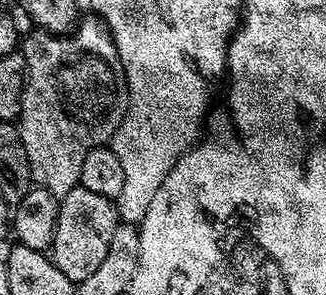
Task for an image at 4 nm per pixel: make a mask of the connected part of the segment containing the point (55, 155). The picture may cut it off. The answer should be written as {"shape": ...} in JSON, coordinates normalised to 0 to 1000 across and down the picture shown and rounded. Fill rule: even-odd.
{"shape":[[[270,54],[282,58],[264,61],[261,71],[255,61],[206,119],[144,105],[98,105],[110,112],[92,115],[77,139],[74,129],[67,139],[67,176],[80,200],[86,254],[74,281],[74,346],[61,356],[55,434],[67,458],[67,485],[80,498],[80,525],[92,539],[92,580],[98,583],[101,617],[120,637],[153,647],[175,675],[199,668],[206,654],[227,647],[245,627],[252,559],[264,553],[270,519],[298,498],[328,495],[350,454],[356,454],[356,437],[377,417],[380,397],[393,383],[393,258],[380,251],[380,217],[368,197],[362,159],[350,146],[334,88],[304,54]]]}

